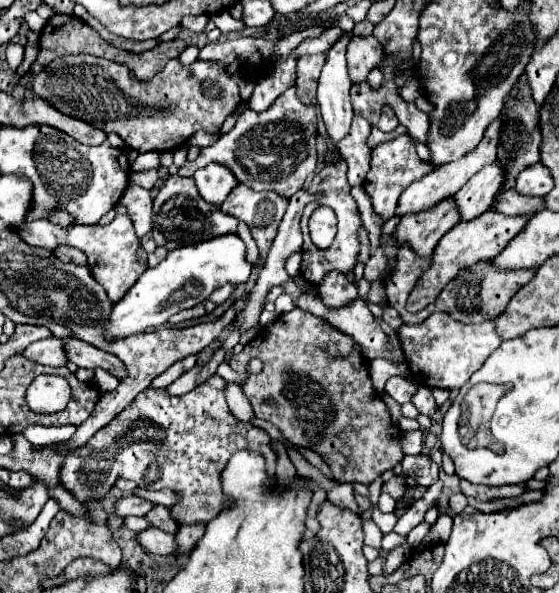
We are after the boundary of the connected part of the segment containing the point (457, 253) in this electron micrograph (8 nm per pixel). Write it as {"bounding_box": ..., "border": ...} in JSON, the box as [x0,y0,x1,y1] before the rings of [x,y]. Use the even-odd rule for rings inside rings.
{"bounding_box":[407,210,531,312],"border":[[[487,210],[481,216],[477,216],[475,220],[469,222],[459,222],[457,226],[453,226],[437,244],[435,252],[433,252],[433,264],[429,266],[429,270],[419,278],[419,282],[415,284],[415,288],[409,294],[407,300],[407,310],[409,312],[421,312],[427,302],[435,302],[439,292],[459,274],[461,268],[469,268],[479,260],[487,260],[487,258],[495,258],[513,238],[515,234],[519,234],[519,230],[523,230],[527,226],[527,220],[531,220],[531,216],[503,216],[501,212],[493,212]]]}

